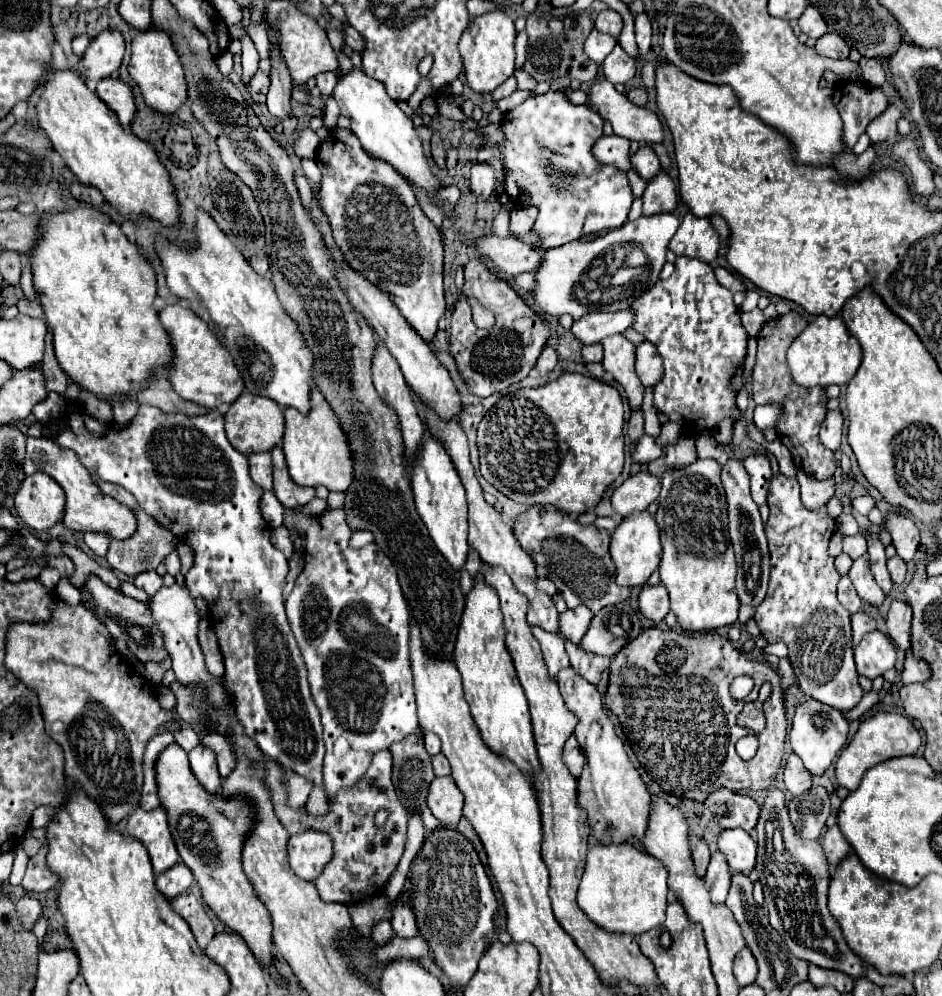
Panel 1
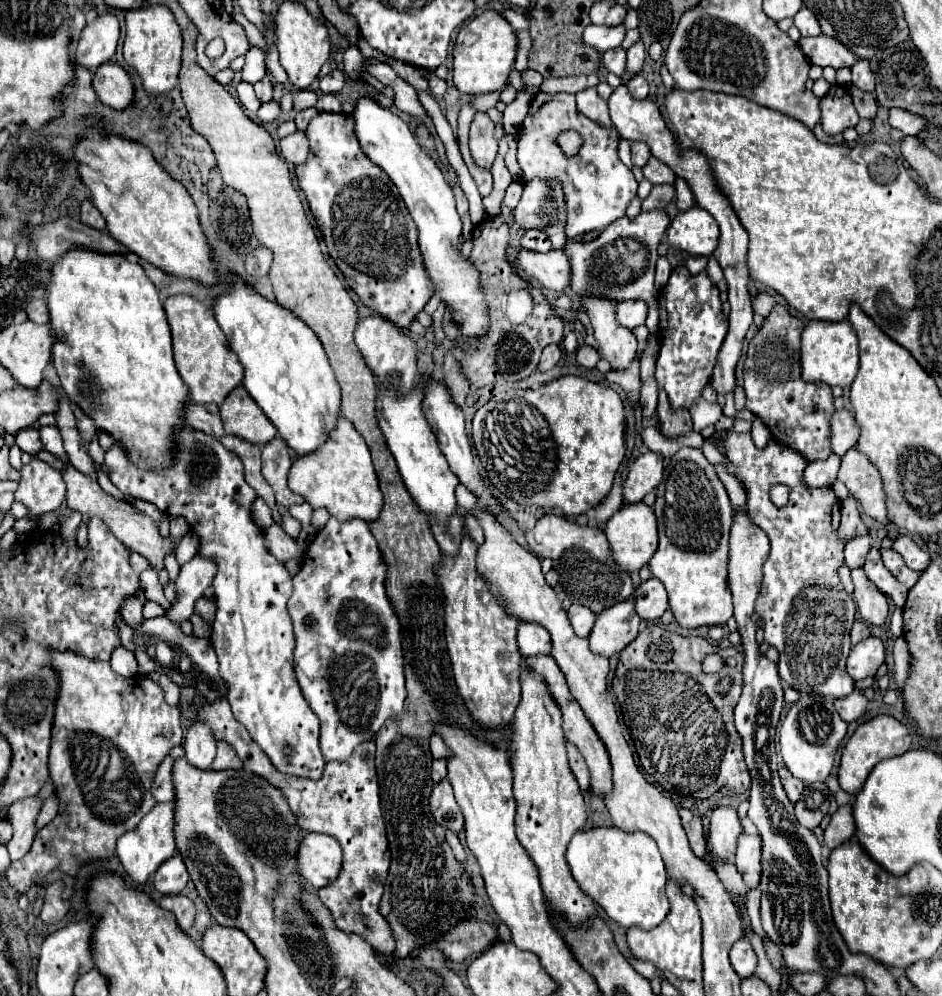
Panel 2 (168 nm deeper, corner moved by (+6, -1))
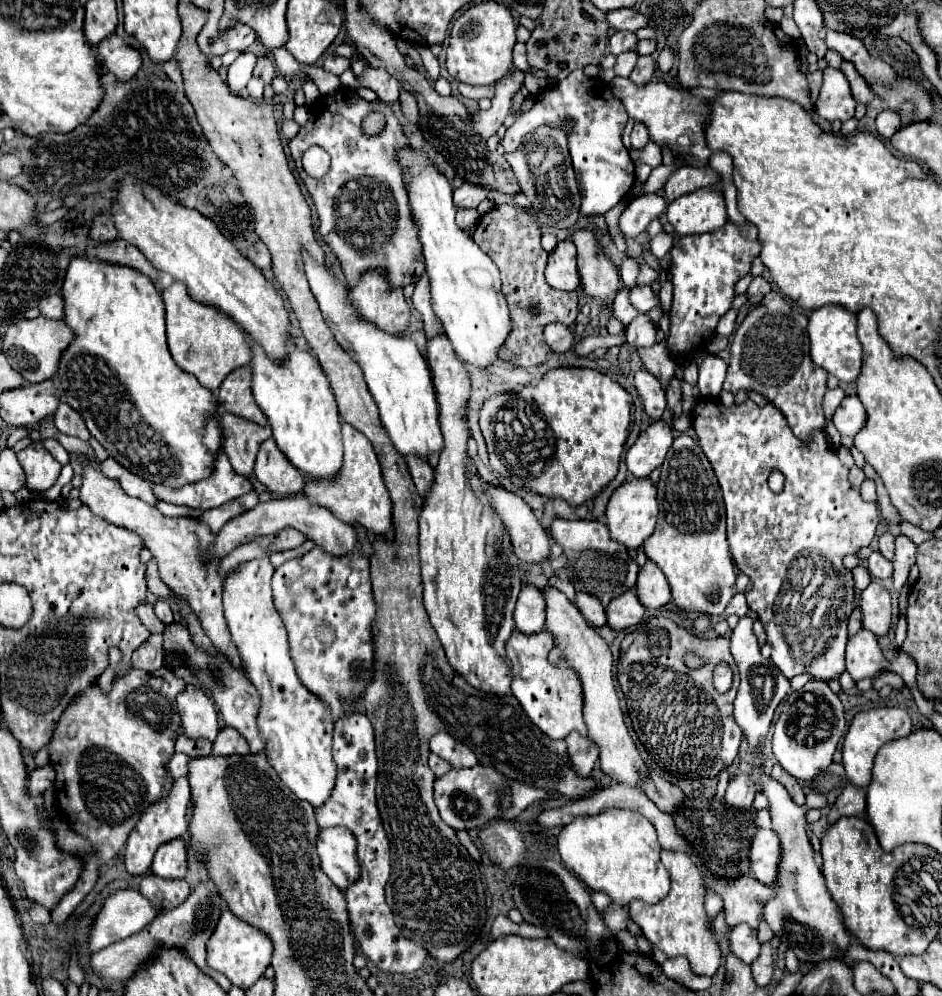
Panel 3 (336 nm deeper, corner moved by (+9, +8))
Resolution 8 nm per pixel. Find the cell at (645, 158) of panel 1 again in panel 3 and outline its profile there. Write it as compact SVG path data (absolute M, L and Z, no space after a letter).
M635 122L633 132L631 132L631 144L633 144L633 148L641 150L647 142L649 142L649 130L647 130L647 126L641 124L641 122Z

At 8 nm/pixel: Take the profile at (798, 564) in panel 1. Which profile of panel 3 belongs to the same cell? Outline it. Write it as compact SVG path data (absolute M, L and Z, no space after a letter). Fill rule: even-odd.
M701 396L691 412L691 426L697 434L697 440L699 440L699 446L701 450L705 452L705 456L709 458L713 470L715 470L715 476L719 480L719 486L721 486L721 492L723 492L723 500L725 500L725 508L727 508L727 540L729 540L729 550L731 550L731 560L735 564L735 568L749 576L749 580L753 582L753 588L749 592L745 592L747 596L747 604L753 612L757 612L759 616L759 622L763 624L765 628L765 634L767 634L767 644L771 644L773 652L771 652L771 660L773 664L787 676L787 678L793 678L797 674L811 674L815 680L829 680L829 678L839 678L839 674L845 670L845 646L847 646L847 618L851 614L851 610L855 608L855 582L853 582L853 574L851 570L845 568L843 564L843 558L849 556L849 554L857 554L861 548L869 546L873 536L875 536L875 528L879 524L879 508L877 504L871 504L871 502L865 502L861 498L861 490L851 486L847 474L849 474L849 468L841 464L841 460L837 458L835 450L827 444L827 438L825 438L825 432L823 430L813 430L811 432L811 442L803 442L799 440L791 428L787 426L783 414L767 404L763 408L759 408L757 404L753 404L751 400L739 404L735 402L731 408L725 408L721 404L719 398L705 398ZM773 470L779 470L783 476L785 476L785 488L775 494L771 492L771 488L767 486L767 478Z

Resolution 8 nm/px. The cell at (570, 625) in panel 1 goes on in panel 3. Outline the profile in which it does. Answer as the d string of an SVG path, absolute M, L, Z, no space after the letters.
M577 594L575 606L579 608L579 612L581 612L589 622L593 622L593 626L597 626L597 628L607 626L605 608L603 608L603 604L601 604L597 598L593 598L593 596L589 596L589 594Z

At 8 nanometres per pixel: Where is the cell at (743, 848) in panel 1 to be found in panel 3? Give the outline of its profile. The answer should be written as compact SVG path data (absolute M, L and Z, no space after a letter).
M763 830L755 834L755 842L751 844L751 874L755 880L775 886L779 876L781 862L781 842L773 830Z

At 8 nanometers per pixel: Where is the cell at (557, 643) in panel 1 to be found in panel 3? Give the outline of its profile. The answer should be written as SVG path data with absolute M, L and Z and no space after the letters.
M523 584L515 606L515 624L525 634L535 634L545 626L545 598L537 586Z

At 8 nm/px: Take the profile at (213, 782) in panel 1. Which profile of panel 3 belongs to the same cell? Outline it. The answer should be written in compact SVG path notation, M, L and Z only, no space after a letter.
M187 684L185 690L177 694L177 710L189 738L209 738L211 742L217 738L217 712L201 686Z

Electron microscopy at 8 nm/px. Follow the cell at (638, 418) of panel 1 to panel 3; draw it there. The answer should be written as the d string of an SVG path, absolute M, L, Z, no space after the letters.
M639 314L627 326L627 346L631 346L633 350L637 350L641 346L653 346L655 334L657 332L653 326L653 320L647 314Z

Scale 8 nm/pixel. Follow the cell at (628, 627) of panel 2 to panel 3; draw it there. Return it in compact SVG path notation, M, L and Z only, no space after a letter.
M627 590L619 598L611 600L607 606L607 620L613 630L627 630L641 622L645 608L641 606L635 590Z

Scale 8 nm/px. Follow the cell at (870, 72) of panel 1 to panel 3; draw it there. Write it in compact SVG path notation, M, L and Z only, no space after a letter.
M843 60L841 62L841 68L839 68L843 74L845 74L845 78L849 80L849 86L851 86L851 94L853 94L853 98L855 98L855 102L857 104L869 104L873 98L875 98L875 94L871 92L871 88L867 86L867 82L859 76L859 72L847 62L847 60Z

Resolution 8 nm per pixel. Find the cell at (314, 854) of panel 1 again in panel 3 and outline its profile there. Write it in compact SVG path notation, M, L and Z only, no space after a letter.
M325 828L317 842L323 872L341 890L349 888L361 872L357 858L357 840L347 828Z

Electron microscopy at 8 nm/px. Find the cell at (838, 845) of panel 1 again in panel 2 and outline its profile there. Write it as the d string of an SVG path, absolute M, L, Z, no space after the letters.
M844 805L832 815L830 825L824 829L824 845L832 851L838 845L850 841L854 837L854 823L852 823L852 807Z

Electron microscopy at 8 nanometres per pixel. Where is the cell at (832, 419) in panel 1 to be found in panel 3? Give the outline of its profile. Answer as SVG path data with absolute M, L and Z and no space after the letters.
M845 396L833 416L833 424L843 436L855 436L865 424L865 406L857 396Z

